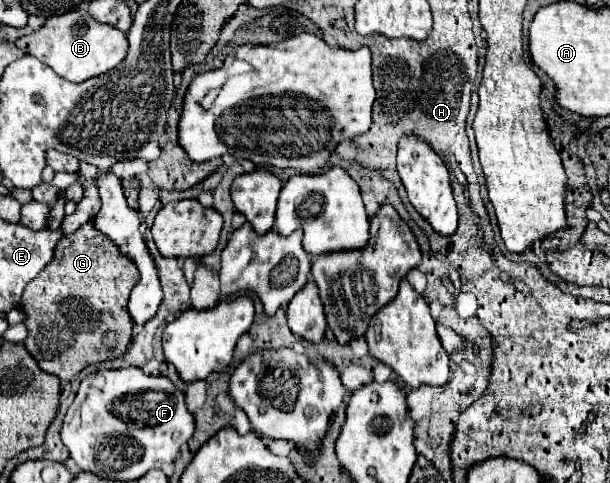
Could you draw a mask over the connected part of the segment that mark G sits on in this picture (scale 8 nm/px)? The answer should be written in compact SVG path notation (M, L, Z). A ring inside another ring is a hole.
M93 221L81 225L75 233L63 237L55 247L53 261L43 267L43 271L31 279L23 291L21 309L27 315L25 325L29 335L25 339L27 351L37 353L37 363L45 373L53 373L57 377L73 377L73 365L95 365L101 361L109 361L109 349L115 349L115 359L121 357L131 339L131 317L127 315L127 299L135 283L139 281L139 271L127 255L119 251L115 243L107 235L95 229Z

